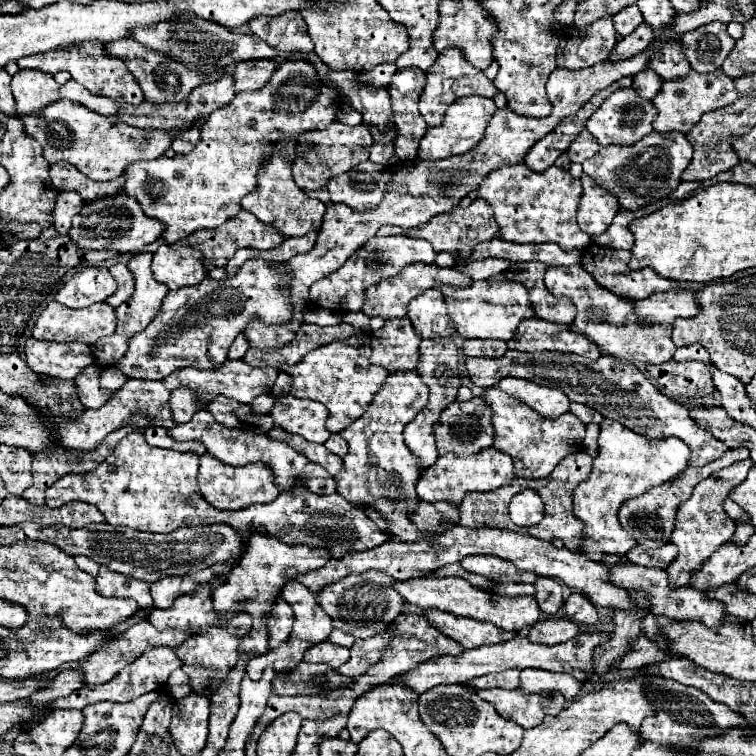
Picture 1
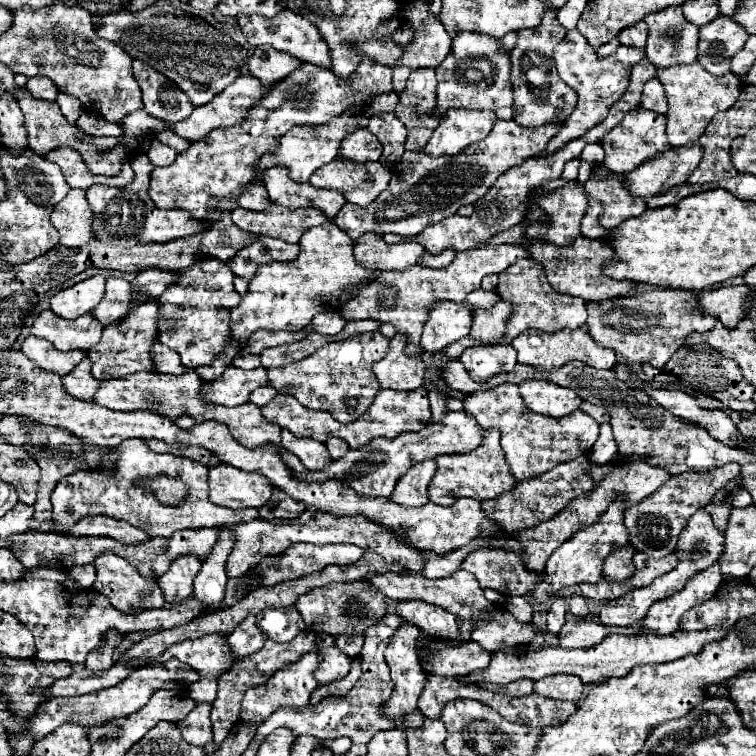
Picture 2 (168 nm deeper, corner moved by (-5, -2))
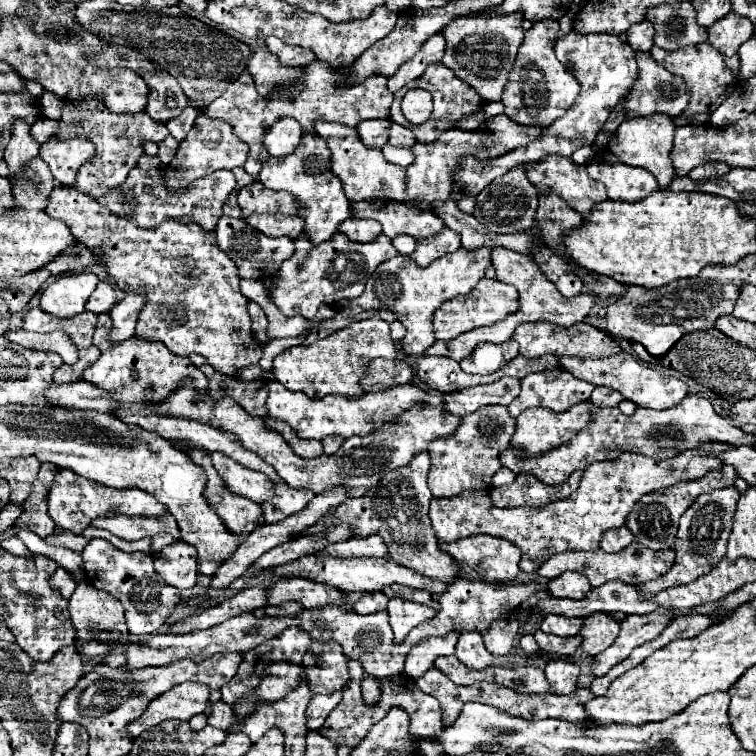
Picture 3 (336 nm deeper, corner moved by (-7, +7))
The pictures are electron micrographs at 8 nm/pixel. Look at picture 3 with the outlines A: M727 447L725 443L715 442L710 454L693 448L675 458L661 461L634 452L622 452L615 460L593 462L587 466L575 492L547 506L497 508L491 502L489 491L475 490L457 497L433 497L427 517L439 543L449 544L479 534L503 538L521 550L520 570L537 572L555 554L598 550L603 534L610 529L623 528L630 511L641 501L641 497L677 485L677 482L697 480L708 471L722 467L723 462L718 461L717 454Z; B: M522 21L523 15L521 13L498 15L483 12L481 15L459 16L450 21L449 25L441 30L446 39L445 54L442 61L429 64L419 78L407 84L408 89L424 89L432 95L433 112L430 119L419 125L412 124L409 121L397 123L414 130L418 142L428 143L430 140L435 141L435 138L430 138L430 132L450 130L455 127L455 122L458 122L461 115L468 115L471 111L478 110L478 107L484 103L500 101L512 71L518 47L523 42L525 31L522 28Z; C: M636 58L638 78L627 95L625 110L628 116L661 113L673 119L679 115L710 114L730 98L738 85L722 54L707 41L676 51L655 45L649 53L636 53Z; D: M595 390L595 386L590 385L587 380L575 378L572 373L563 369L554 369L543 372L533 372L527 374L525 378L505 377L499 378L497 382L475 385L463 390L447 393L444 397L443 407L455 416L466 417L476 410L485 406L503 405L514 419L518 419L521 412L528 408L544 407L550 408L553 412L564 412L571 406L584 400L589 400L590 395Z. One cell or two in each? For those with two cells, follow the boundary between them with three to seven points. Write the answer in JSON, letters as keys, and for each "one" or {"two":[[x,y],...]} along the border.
{"A":"one","B":{"two":[[440,61],[460,77],[483,103]]},"C":{"two":[[650,53],[650,56],[659,65],[682,79],[688,94],[688,100],[681,115]]},"D":{"two":[[521,379],[519,392],[506,405]]}}

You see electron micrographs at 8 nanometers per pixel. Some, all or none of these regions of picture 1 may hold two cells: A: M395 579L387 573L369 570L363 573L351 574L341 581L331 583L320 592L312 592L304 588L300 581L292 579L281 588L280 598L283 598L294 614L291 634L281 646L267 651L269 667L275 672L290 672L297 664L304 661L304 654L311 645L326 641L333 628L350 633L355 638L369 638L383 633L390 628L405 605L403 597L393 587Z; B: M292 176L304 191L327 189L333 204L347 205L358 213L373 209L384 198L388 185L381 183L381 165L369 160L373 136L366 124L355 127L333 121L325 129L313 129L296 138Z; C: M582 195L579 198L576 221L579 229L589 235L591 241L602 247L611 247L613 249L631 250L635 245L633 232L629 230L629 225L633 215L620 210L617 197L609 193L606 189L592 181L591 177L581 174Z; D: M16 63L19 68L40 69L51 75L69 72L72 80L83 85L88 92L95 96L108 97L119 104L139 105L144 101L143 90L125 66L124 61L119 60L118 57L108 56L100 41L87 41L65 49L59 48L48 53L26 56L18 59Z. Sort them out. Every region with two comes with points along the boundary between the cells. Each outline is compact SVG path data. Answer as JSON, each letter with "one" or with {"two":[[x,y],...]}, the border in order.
{"A":{"two":[[317,593],[315,595],[316,602],[331,619],[331,624],[334,627]]},"B":{"two":[[368,160],[360,162],[345,172],[334,176],[327,183],[326,187]]},"C":{"two":[[620,210],[613,217],[610,225],[593,241]]},"D":"one"}

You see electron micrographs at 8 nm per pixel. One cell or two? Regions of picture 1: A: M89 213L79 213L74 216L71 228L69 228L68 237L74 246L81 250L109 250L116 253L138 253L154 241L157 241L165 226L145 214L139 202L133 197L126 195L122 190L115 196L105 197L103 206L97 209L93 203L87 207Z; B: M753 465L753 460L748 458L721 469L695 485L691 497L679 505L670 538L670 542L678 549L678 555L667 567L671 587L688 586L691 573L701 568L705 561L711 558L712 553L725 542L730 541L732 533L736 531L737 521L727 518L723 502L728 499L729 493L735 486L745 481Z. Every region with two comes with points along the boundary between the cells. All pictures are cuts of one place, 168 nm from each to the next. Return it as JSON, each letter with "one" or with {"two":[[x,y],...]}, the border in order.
{"A":"one","B":"one"}

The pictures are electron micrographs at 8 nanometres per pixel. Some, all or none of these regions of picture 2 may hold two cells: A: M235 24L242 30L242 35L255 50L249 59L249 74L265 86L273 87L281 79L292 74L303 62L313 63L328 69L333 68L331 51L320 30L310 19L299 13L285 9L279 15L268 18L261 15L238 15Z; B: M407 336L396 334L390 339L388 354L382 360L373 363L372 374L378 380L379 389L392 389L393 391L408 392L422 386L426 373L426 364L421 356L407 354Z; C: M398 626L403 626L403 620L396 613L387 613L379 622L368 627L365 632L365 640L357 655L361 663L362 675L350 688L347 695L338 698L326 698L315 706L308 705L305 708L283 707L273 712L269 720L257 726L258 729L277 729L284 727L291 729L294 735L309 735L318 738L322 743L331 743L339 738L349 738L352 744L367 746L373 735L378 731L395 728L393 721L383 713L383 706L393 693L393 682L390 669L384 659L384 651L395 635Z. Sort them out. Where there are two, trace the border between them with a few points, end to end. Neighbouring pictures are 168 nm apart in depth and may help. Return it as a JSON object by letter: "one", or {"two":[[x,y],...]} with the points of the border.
{"A":{"two":[[255,48],[259,45],[267,44],[277,50],[294,55],[302,62]]},"B":"one","C":"one"}

